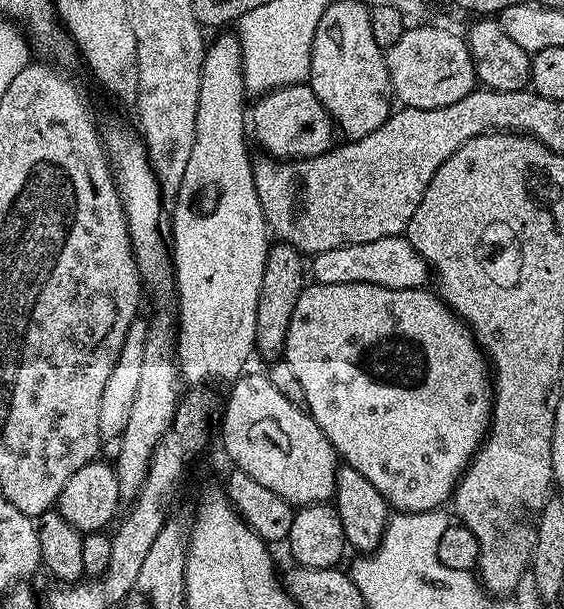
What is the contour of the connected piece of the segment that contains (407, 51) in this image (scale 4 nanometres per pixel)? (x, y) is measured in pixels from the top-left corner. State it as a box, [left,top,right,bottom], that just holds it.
[384,26,478,108]

